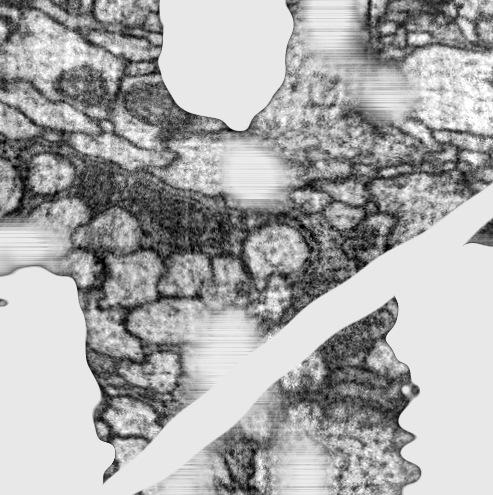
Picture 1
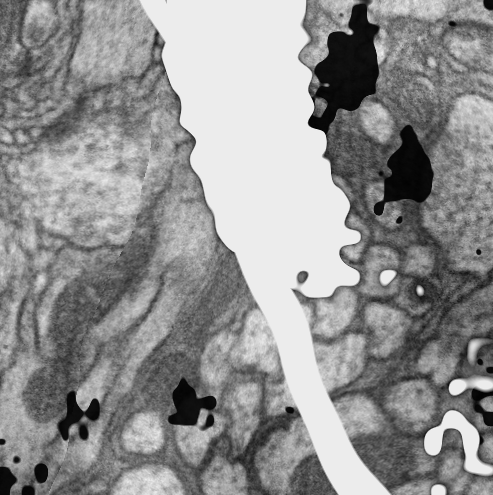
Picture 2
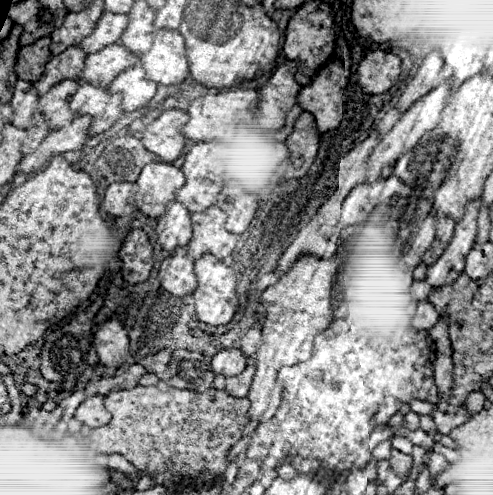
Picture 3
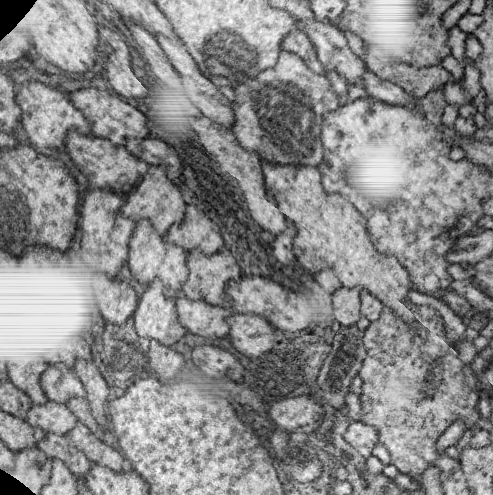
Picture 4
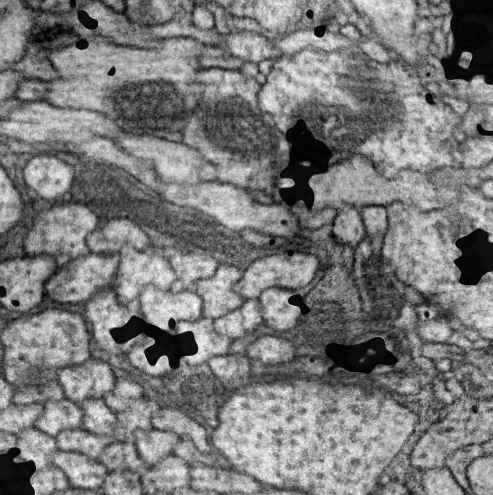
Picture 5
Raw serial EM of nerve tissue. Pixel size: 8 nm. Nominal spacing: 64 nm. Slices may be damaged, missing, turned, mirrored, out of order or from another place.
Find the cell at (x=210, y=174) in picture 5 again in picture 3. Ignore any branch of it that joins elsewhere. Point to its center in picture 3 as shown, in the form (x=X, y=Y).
(x=423, y=115)

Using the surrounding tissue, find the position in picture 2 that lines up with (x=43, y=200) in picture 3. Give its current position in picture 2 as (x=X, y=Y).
(x=492, y=242)

